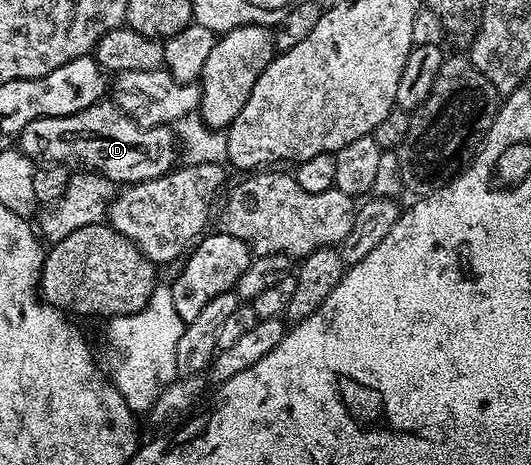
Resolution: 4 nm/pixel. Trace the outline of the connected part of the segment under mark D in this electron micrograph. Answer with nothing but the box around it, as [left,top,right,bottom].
[19,103,178,187]

